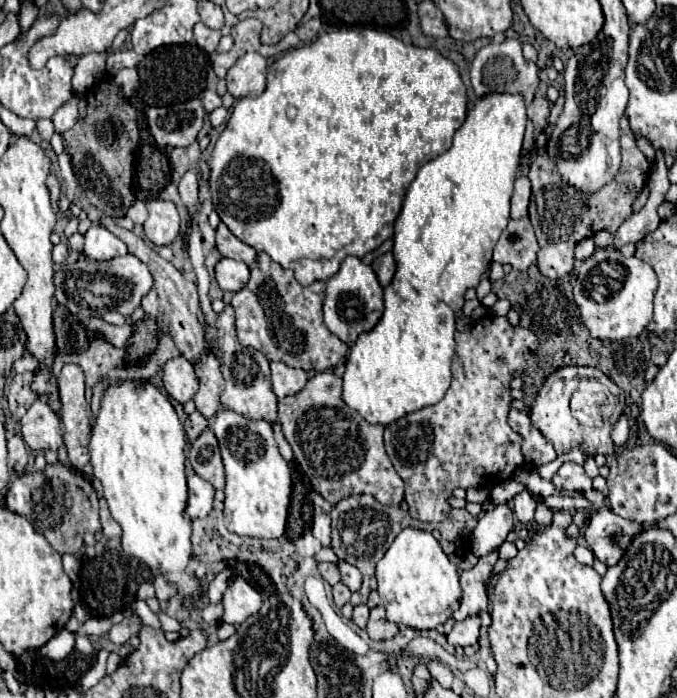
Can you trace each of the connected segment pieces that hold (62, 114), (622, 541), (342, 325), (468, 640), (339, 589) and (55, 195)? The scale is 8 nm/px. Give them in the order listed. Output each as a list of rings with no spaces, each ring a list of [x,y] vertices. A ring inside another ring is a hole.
[[[71,95],[71,99],[67,103],[63,103],[51,117],[55,133],[63,133],[67,129],[71,129],[77,121],[79,121],[79,103],[77,97]]]
[[[573,499],[573,507],[585,507],[591,511],[591,519],[583,533],[593,555],[607,567],[615,565],[623,557],[625,549],[629,547],[629,541],[633,541],[633,537],[641,531],[635,521],[615,515],[609,507],[593,511],[587,499]]]
[[[347,257],[339,271],[327,281],[327,293],[323,299],[325,325],[347,345],[353,345],[363,331],[373,329],[383,313],[383,289],[377,285],[373,269],[359,261],[359,257]]]
[[[467,617],[463,621],[459,621],[449,633],[447,633],[447,643],[453,647],[467,647],[467,645],[475,645],[479,639],[479,625],[481,619],[479,617]]]
[[[343,583],[333,585],[333,599],[335,599],[337,607],[343,607],[349,601],[349,597],[351,597],[351,591]]]
[[[49,173],[49,177],[47,177],[45,185],[47,185],[49,193],[51,193],[51,203],[53,203],[53,205],[57,205],[57,201],[59,201],[59,193],[61,193],[61,185],[59,185],[57,177],[55,177],[53,173]]]

